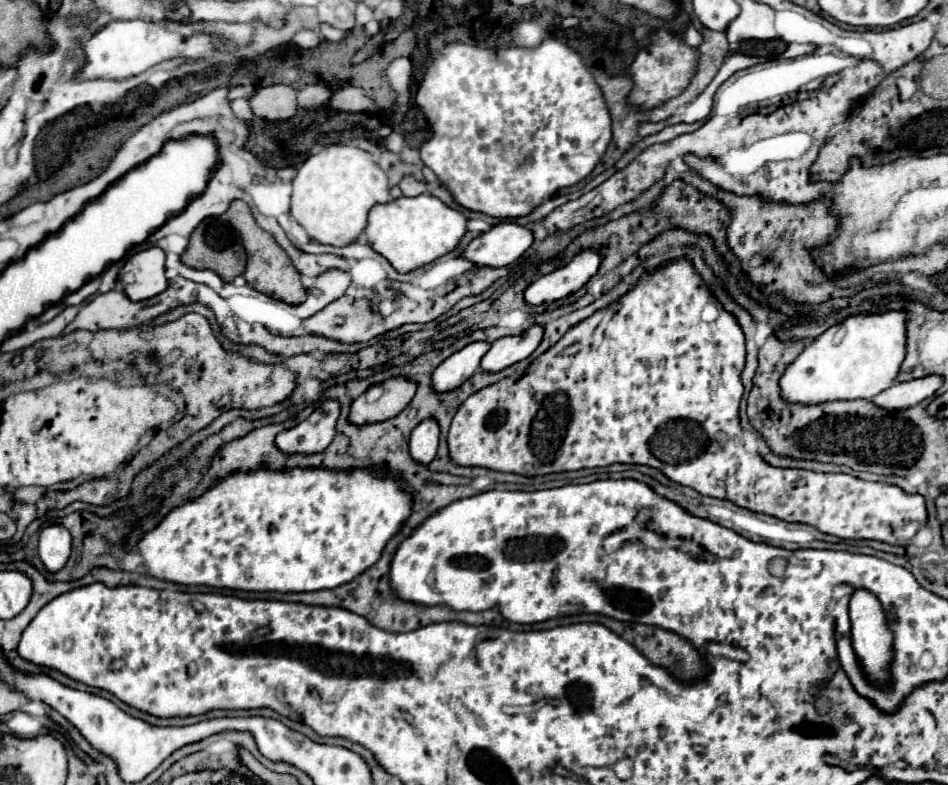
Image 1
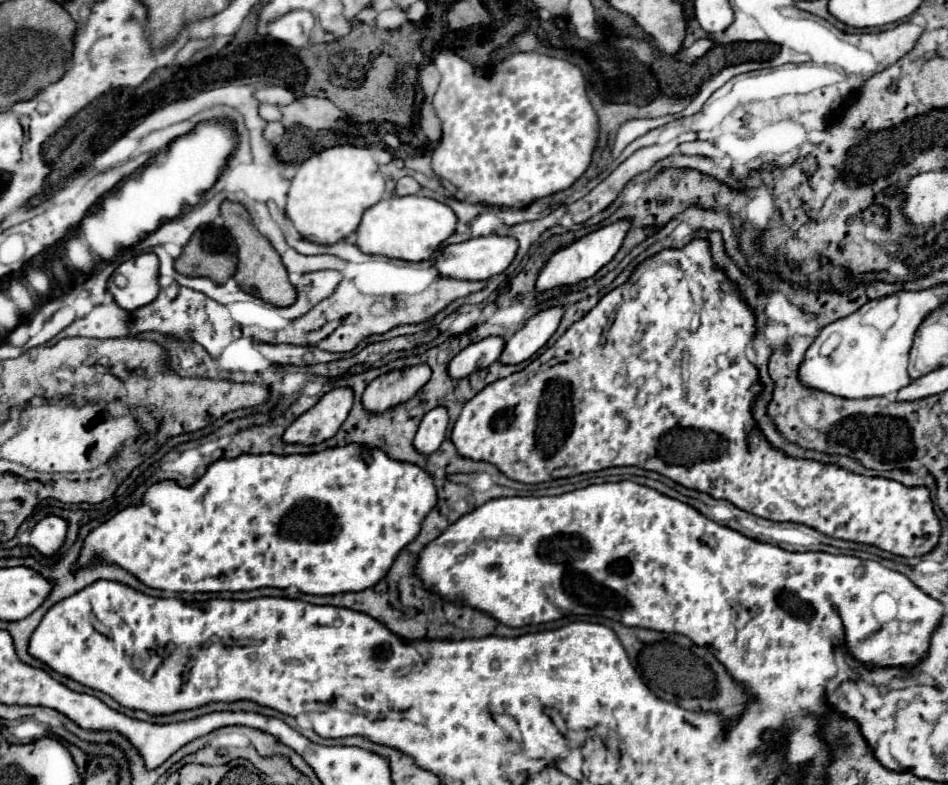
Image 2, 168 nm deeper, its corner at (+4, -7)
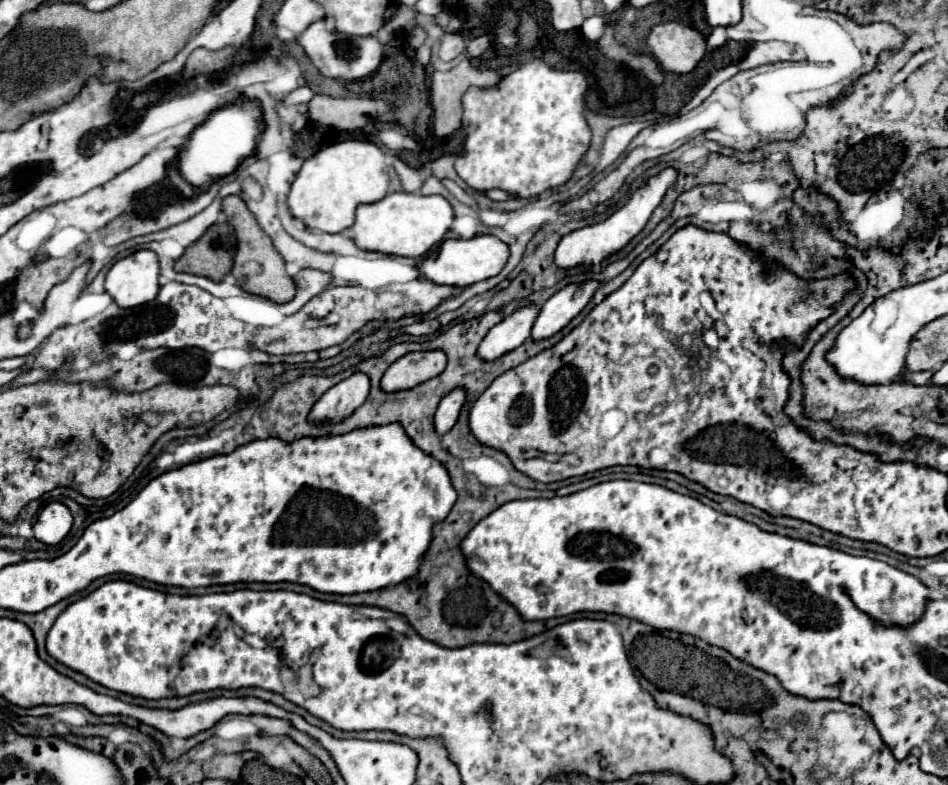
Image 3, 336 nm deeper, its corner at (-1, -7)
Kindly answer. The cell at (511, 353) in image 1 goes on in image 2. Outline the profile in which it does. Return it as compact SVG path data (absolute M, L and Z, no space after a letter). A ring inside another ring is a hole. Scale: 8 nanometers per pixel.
M549 307L533 315L523 329L519 329L505 345L499 361L501 363L521 363L537 353L557 331L563 317L563 307Z

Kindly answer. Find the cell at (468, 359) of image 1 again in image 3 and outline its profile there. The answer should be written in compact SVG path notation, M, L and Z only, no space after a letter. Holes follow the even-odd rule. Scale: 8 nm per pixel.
M528 305L506 317L502 323L490 329L490 333L482 339L482 345L478 347L478 357L494 361L494 357L502 357L502 353L508 353L510 349L522 345L530 337L530 329L536 315L538 309L534 305Z

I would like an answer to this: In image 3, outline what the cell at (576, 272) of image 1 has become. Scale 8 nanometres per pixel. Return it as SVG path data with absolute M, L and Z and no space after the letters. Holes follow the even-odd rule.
M672 167L664 169L660 175L650 177L642 189L634 191L630 201L624 207L620 207L616 213L612 213L606 221L596 223L592 227L572 231L566 237L562 237L562 241L558 243L556 255L554 255L556 267L558 269L572 269L572 267L580 267L580 265L600 265L606 257L610 257L612 253L618 253L624 245L628 245L644 229L646 221L650 219L652 211L660 205L666 189L674 183L674 179L676 179L676 171Z

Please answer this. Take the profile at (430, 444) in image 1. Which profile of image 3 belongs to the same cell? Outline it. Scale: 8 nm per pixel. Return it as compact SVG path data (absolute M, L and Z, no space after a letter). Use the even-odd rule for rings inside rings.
M454 389L440 401L434 415L434 429L438 435L446 435L454 427L454 423L458 421L458 413L464 403L464 397L466 397L464 389Z

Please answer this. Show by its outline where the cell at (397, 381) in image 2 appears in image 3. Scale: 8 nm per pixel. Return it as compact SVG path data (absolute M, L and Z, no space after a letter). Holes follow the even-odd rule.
M442 351L408 353L386 369L382 377L382 389L386 389L386 393L414 389L416 385L432 377L438 377L438 373L442 373L444 367L446 367L446 355Z

